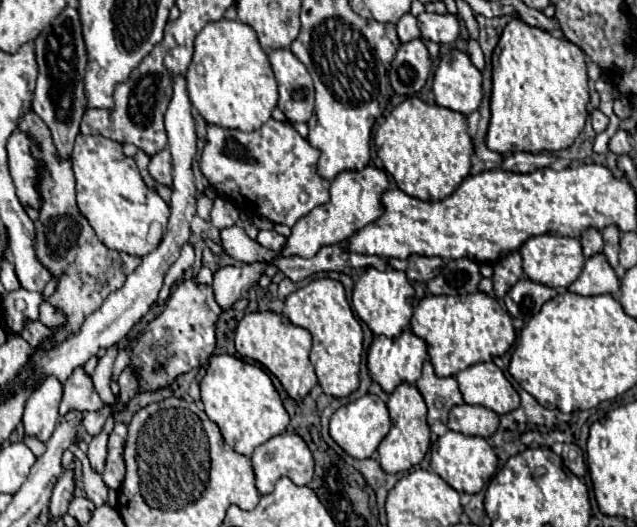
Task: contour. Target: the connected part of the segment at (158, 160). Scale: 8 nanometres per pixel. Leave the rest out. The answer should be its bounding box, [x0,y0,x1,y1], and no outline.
[149,149,171,187]

